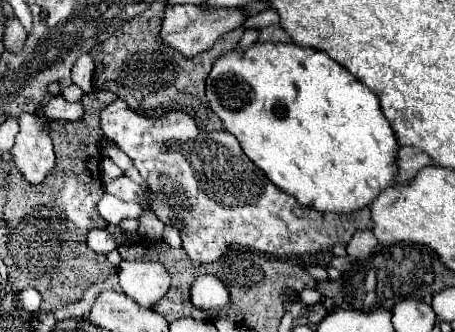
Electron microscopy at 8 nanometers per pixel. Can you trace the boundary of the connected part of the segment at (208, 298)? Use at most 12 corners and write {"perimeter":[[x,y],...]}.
{"perimeter":[[216,276],[190,284],[190,302],[200,310],[230,306],[230,292]]}

